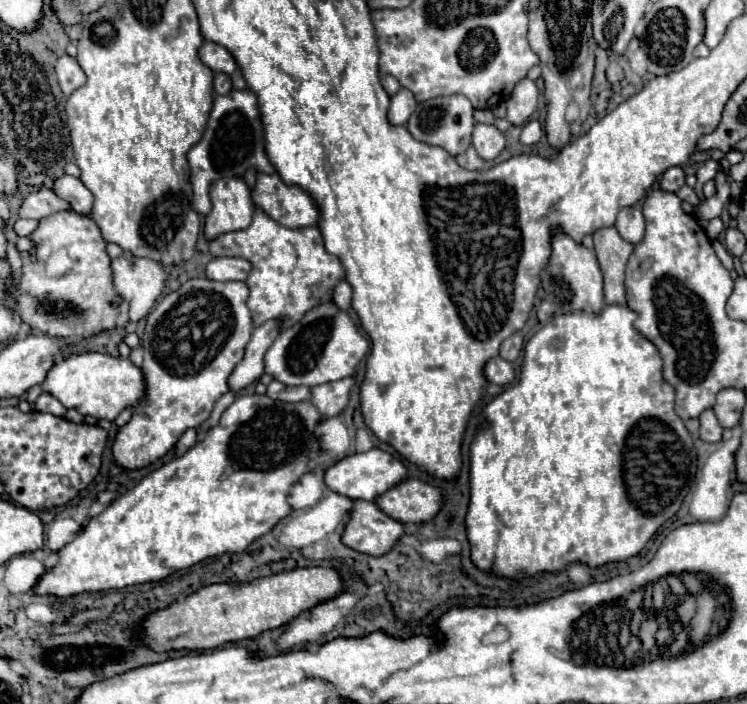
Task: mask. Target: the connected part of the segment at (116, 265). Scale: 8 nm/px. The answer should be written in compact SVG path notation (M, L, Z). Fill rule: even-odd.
M116 258L112 260L114 286L128 302L130 322L148 316L156 298L166 284L166 268L148 258Z

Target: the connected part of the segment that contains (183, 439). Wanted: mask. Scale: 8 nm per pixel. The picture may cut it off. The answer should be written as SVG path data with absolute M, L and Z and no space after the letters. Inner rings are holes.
M190 428L190 430L186 430L182 436L180 436L180 440L178 440L178 444L176 444L176 456L180 456L180 454L184 454L188 448L192 448L196 444L196 430L194 428Z

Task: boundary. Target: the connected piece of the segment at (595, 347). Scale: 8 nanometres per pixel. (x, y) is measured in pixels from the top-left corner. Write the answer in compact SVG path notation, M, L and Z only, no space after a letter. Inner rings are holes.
M606 304L600 314L574 312L554 316L524 346L520 380L508 386L484 408L490 426L488 430L478 430L478 436L470 446L470 506L466 514L470 558L476 568L506 580L524 580L540 572L560 572L574 562L582 562L590 568L608 562L624 562L636 556L656 530L678 512L696 474L696 450L684 422L674 412L674 388L662 378L662 358L656 346L634 330L632 324L636 318L636 312L618 304Z

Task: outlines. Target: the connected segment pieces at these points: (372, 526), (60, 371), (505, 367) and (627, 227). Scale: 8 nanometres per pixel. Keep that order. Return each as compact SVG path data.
M356 500L342 532L344 546L370 556L386 554L402 536L404 526L386 516L374 502Z
M80 352L56 360L42 382L46 394L60 400L66 408L76 408L84 416L116 420L126 406L136 406L144 396L142 370L126 358L114 358L100 352Z
M500 356L492 358L492 360L484 366L484 374L486 374L486 378L488 378L490 382L494 382L494 384L498 384L498 386L508 386L508 384L512 384L512 382L516 380L514 366L512 366L508 360L500 358Z
M630 206L630 208L620 210L614 226L620 232L620 236L630 244L636 244L640 242L640 238L644 238L644 216L640 208Z

